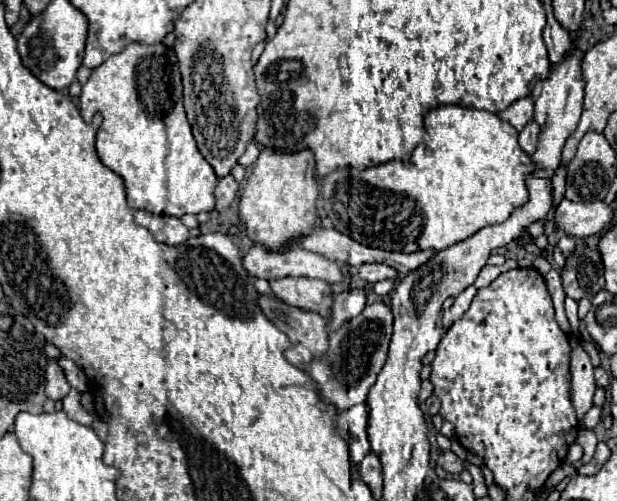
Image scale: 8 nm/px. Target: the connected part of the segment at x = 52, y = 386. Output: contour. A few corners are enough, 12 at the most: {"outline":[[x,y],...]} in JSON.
{"outline":[[48,358],[46,396],[62,400],[70,390],[62,368]]}

